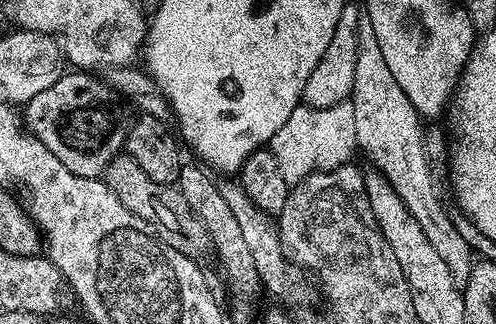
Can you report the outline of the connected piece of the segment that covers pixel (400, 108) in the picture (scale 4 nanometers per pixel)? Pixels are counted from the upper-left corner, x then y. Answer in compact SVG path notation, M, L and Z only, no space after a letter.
M367 19L360 23L355 82L349 102L354 106L358 148L369 155L376 170L380 171L399 194L405 207L427 235L428 241L438 250L439 257L446 262L457 284L463 285L470 277L473 250L454 227L452 214L445 213L427 159L420 115L399 86L399 81L395 80L391 68L387 66L375 31Z

